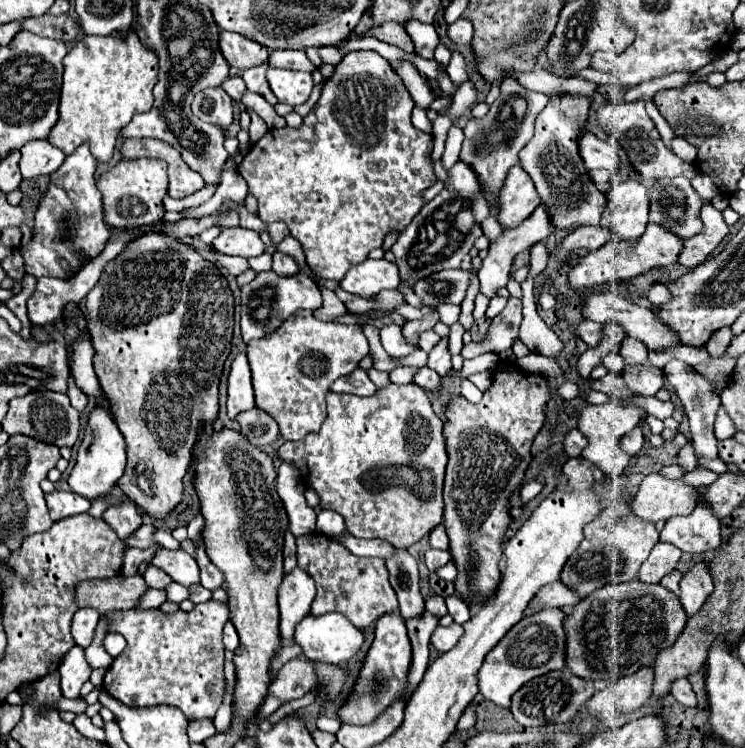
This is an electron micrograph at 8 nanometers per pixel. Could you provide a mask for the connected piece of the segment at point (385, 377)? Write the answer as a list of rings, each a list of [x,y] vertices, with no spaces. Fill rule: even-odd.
[[[374,367],[368,371],[368,375],[370,375],[370,379],[372,379],[372,383],[378,387],[378,389],[382,389],[382,387],[386,387],[386,385],[390,385],[390,375],[386,373],[386,371],[376,371]]]

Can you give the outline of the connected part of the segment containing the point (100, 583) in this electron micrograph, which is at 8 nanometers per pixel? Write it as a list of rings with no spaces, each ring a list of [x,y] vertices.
[[[140,575],[134,577],[110,577],[110,579],[90,579],[76,587],[78,607],[92,607],[100,615],[110,611],[124,611],[136,607],[140,595],[146,591],[146,583]]]

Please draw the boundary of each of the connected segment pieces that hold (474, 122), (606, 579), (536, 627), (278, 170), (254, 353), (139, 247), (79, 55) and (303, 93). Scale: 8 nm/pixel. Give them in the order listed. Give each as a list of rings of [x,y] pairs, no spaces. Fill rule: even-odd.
[[[506,77],[504,83],[500,85],[500,99],[496,99],[496,103],[490,105],[490,111],[484,119],[470,119],[464,127],[464,143],[462,143],[462,153],[460,159],[464,159],[466,163],[472,163],[472,167],[476,167],[476,173],[484,179],[484,183],[488,183],[488,195],[492,195],[492,203],[494,203],[494,211],[492,215],[498,213],[498,189],[502,187],[502,181],[508,173],[508,169],[512,165],[518,163],[518,153],[520,149],[532,139],[534,135],[534,121],[538,117],[538,113],[548,105],[548,97],[544,93],[536,93],[530,91],[526,87],[522,87],[516,79]],[[510,97],[524,97],[528,107],[524,115],[514,115],[514,109],[510,107]]]
[[[624,477],[612,479],[608,487],[608,509],[602,511],[600,519],[596,523],[590,523],[590,527],[584,527],[584,539],[578,545],[578,549],[568,557],[568,563],[564,565],[560,573],[560,581],[570,587],[580,599],[586,599],[592,591],[608,585],[608,583],[622,583],[632,581],[638,575],[640,565],[644,559],[648,559],[652,547],[658,543],[658,531],[654,523],[640,523],[630,511],[628,501],[624,499]]]
[[[544,609],[532,617],[524,617],[518,621],[508,635],[500,639],[500,643],[486,655],[480,671],[478,685],[480,693],[500,705],[510,709],[510,697],[530,679],[544,675],[554,669],[566,667],[566,631],[564,631],[566,615],[560,609]]]
[[[354,51],[354,53],[348,53],[336,65],[334,73],[328,79],[324,79],[320,99],[318,99],[316,107],[310,111],[310,115],[304,117],[304,125],[300,129],[290,129],[290,127],[270,129],[260,139],[260,145],[254,143],[252,149],[250,149],[250,153],[238,165],[238,173],[244,177],[244,181],[248,183],[248,191],[258,201],[258,215],[260,215],[260,219],[264,223],[284,221],[288,225],[290,235],[300,241],[300,245],[304,249],[304,255],[306,255],[306,261],[308,261],[308,265],[310,265],[310,269],[314,271],[316,277],[320,277],[320,279],[332,279],[332,281],[342,281],[350,267],[354,267],[356,263],[364,261],[372,249],[382,247],[386,233],[390,233],[390,231],[402,231],[412,221],[412,217],[422,209],[424,203],[422,203],[420,193],[424,189],[428,189],[436,181],[436,175],[432,171],[432,161],[430,161],[432,141],[434,139],[432,139],[432,135],[422,133],[422,131],[418,131],[412,125],[412,121],[410,121],[412,109],[414,109],[414,101],[412,101],[408,89],[404,87],[402,79],[398,77],[398,73],[392,69],[392,65],[384,57],[380,57],[376,51]]]
[[[290,317],[270,337],[252,339],[246,357],[252,369],[256,407],[268,411],[280,425],[284,439],[298,441],[310,431],[318,431],[324,415],[324,395],[328,387],[348,373],[368,355],[368,341],[362,325],[324,323],[314,317]]]
[[[144,235],[140,239],[134,239],[126,245],[126,249],[114,257],[102,271],[100,281],[92,287],[92,291],[86,297],[86,321],[88,321],[88,333],[92,337],[92,345],[96,349],[94,355],[94,367],[96,375],[100,379],[100,385],[104,387],[110,403],[112,403],[112,417],[122,431],[126,439],[126,453],[128,453],[128,465],[126,471],[118,483],[118,487],[124,491],[124,495],[140,505],[148,517],[164,519],[182,499],[182,479],[194,459],[194,447],[198,443],[198,435],[204,427],[210,427],[218,419],[218,385],[222,377],[224,363],[230,355],[230,341],[232,341],[232,325],[234,325],[234,299],[232,291],[228,287],[228,281],[218,271],[218,267],[206,259],[202,259],[190,245],[184,245],[176,239],[168,239],[166,235]]]
[[[128,29],[126,33],[114,33],[108,37],[100,35],[84,35],[72,51],[64,57],[64,85],[60,93],[60,119],[52,127],[48,141],[62,149],[66,155],[70,155],[74,149],[80,147],[80,143],[88,141],[90,151],[98,161],[108,161],[114,153],[116,139],[118,139],[118,129],[126,127],[134,115],[150,111],[152,109],[152,89],[158,81],[158,55],[150,49],[146,49],[138,35]]]
[[[272,67],[268,69],[268,83],[278,103],[288,103],[292,107],[302,105],[314,87],[312,73],[308,71],[284,71]]]

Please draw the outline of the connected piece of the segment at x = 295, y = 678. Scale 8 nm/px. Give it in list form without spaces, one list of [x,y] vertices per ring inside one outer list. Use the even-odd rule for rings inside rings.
[[[294,659],[280,669],[280,673],[270,683],[268,693],[280,699],[280,703],[284,705],[312,691],[312,683],[316,683],[316,675],[312,675],[312,667],[308,667],[304,659]]]

